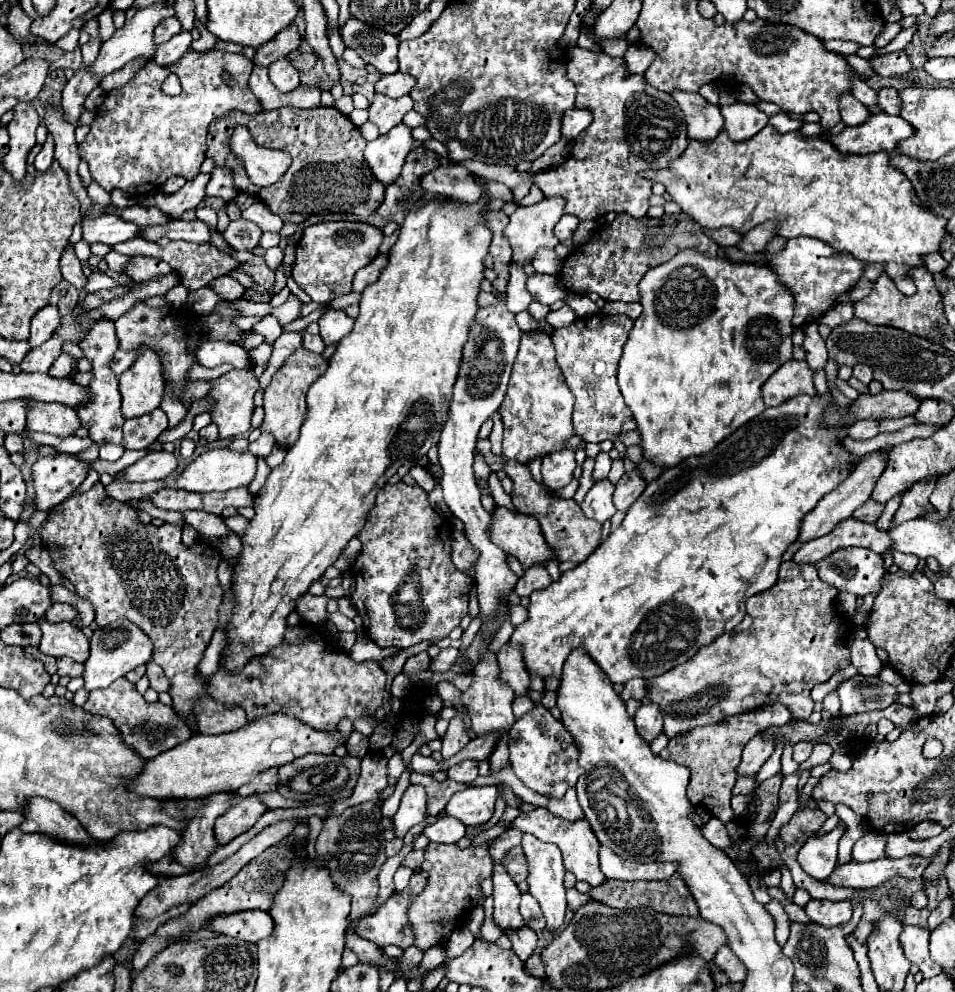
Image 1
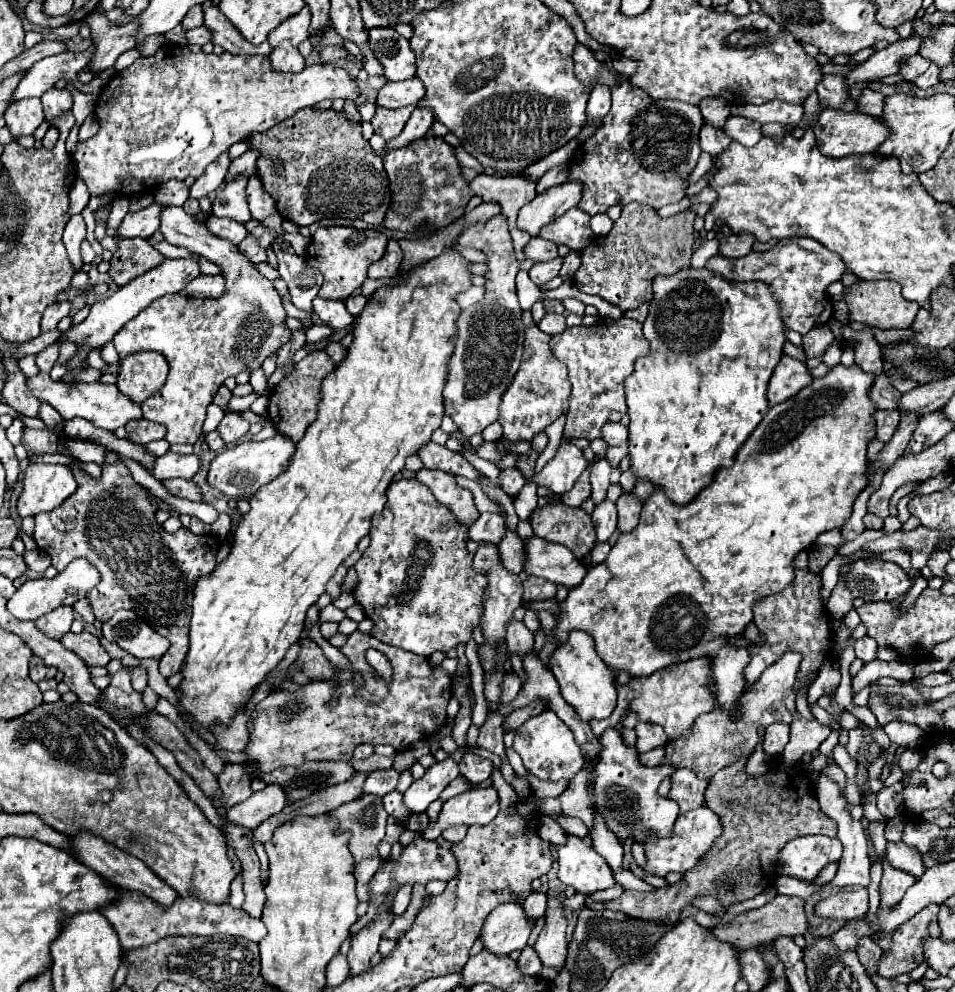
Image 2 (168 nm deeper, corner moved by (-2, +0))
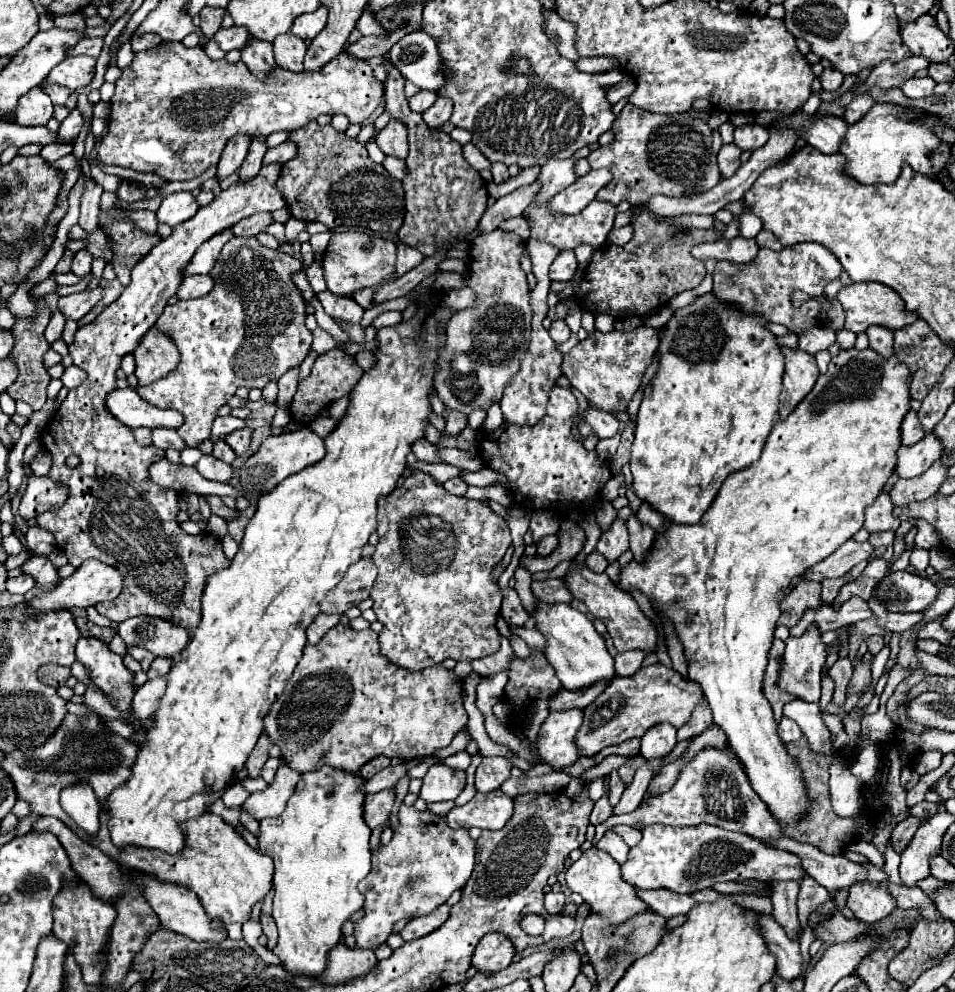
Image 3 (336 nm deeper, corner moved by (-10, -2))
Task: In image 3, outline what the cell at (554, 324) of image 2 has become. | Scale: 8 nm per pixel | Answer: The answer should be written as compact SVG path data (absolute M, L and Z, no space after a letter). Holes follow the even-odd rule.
M554 321L552 323L552 327L550 327L550 337L556 341L556 343L564 343L564 341L568 341L570 339L570 329L568 329L568 325L564 323L564 321Z

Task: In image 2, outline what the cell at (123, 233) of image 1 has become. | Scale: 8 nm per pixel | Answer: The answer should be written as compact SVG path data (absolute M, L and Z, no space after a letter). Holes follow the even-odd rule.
M152 203L150 207L136 211L136 213L128 213L124 217L124 221L120 223L120 227L116 229L116 237L142 237L148 239L156 229L158 229L158 215L160 215L160 205Z

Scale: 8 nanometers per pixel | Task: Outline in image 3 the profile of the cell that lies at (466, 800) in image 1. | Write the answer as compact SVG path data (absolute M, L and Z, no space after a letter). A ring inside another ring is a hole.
M500 789L488 795L476 795L470 803L454 807L446 819L452 829L458 827L480 827L480 829L502 829L512 815L512 799Z

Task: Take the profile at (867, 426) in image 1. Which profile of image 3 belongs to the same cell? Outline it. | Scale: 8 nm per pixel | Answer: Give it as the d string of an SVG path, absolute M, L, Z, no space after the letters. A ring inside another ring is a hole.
M910 411L904 417L904 423L902 423L902 445L914 445L924 435L926 433L922 433L922 427L920 427L920 421L918 421L918 413L916 411Z

